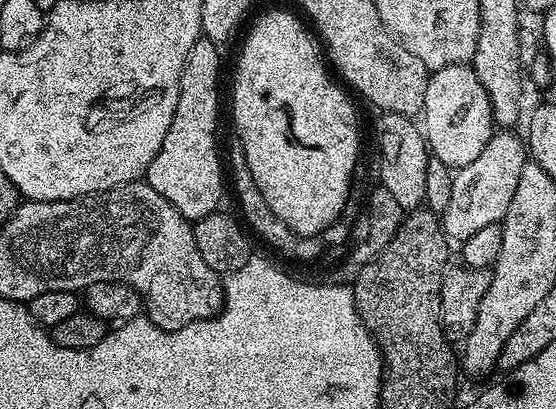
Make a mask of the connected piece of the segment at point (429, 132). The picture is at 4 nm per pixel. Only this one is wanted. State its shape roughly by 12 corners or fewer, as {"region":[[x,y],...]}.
{"region":[[464,63],[432,72],[423,134],[466,167],[495,133],[483,81]]}

